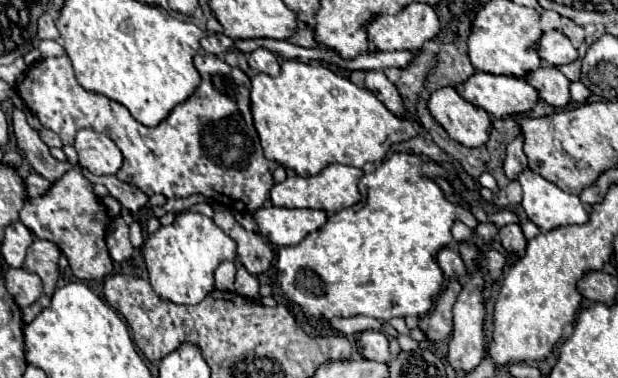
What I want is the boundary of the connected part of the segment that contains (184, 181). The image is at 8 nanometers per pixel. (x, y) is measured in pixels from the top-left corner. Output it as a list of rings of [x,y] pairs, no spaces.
[[[67,56],[43,58],[31,66],[25,80],[17,84],[17,94],[63,144],[73,144],[81,128],[107,134],[125,156],[117,178],[137,186],[147,196],[163,194],[167,198],[187,198],[191,194],[203,194],[235,212],[253,214],[269,196],[273,186],[271,174],[277,164],[265,160],[259,136],[253,128],[249,78],[239,68],[231,68],[215,56],[195,56],[193,64],[201,76],[199,88],[189,100],[175,106],[155,128],[139,124],[125,106],[83,90],[75,80]]]

